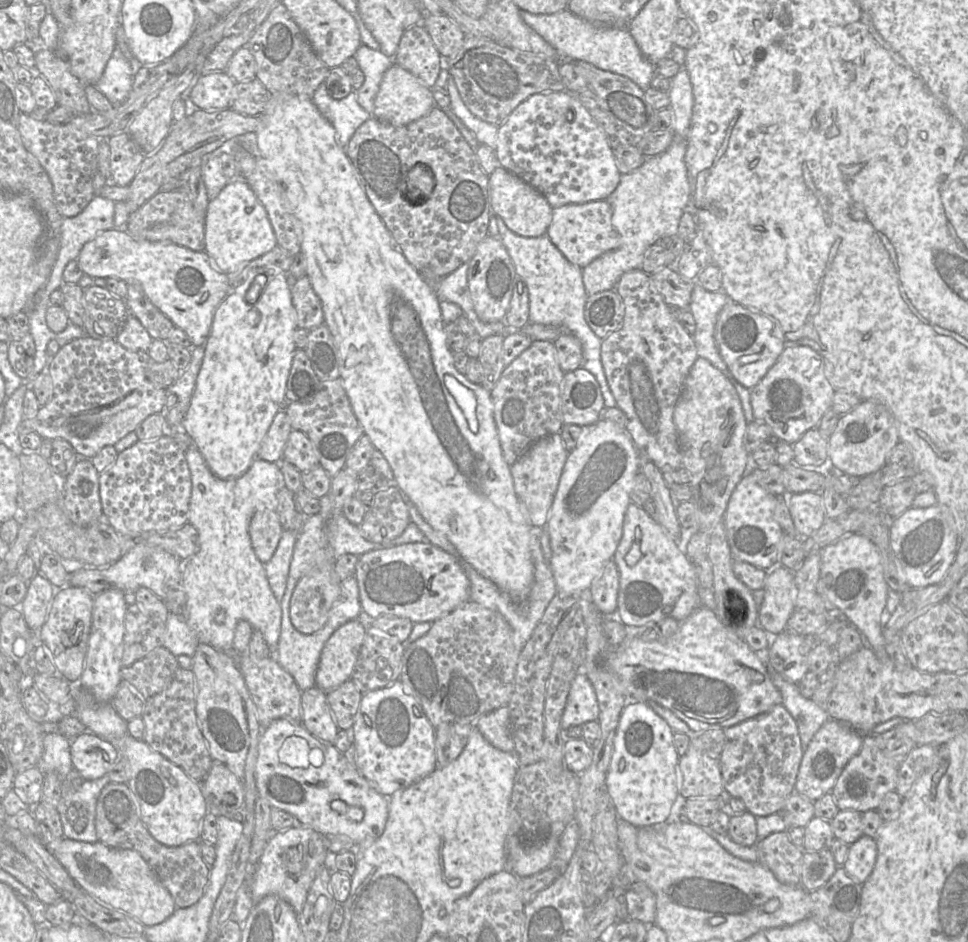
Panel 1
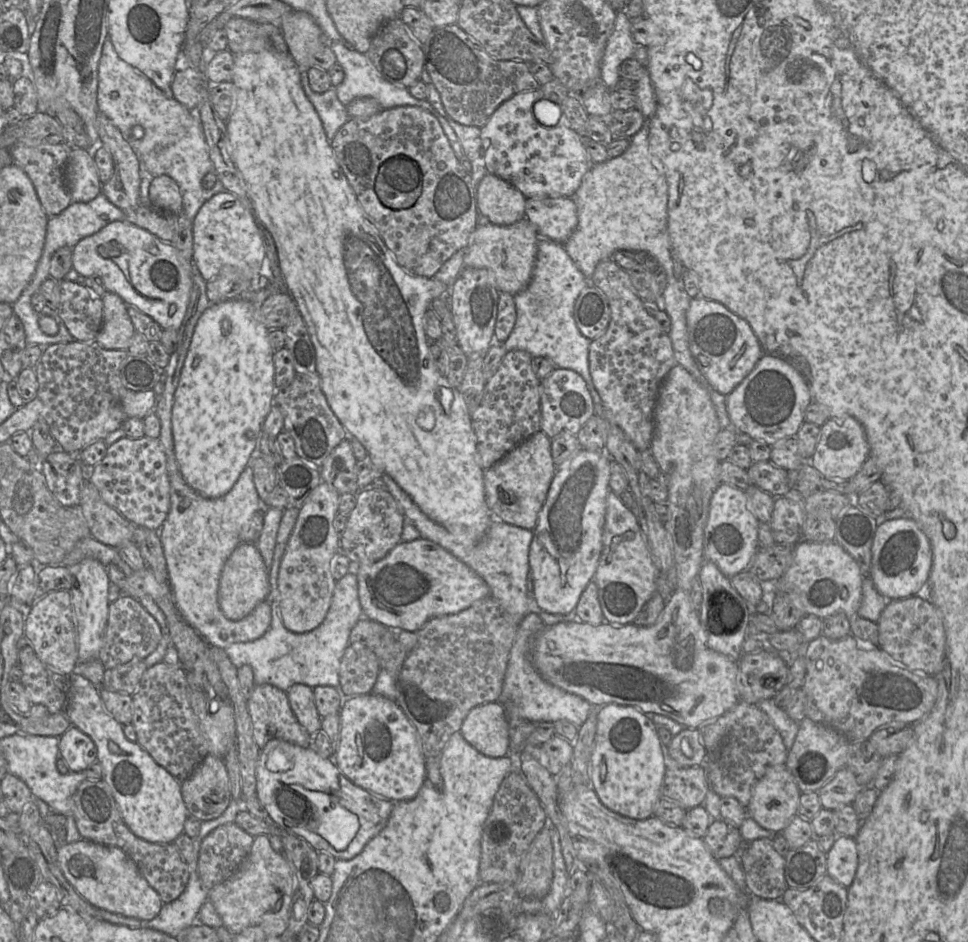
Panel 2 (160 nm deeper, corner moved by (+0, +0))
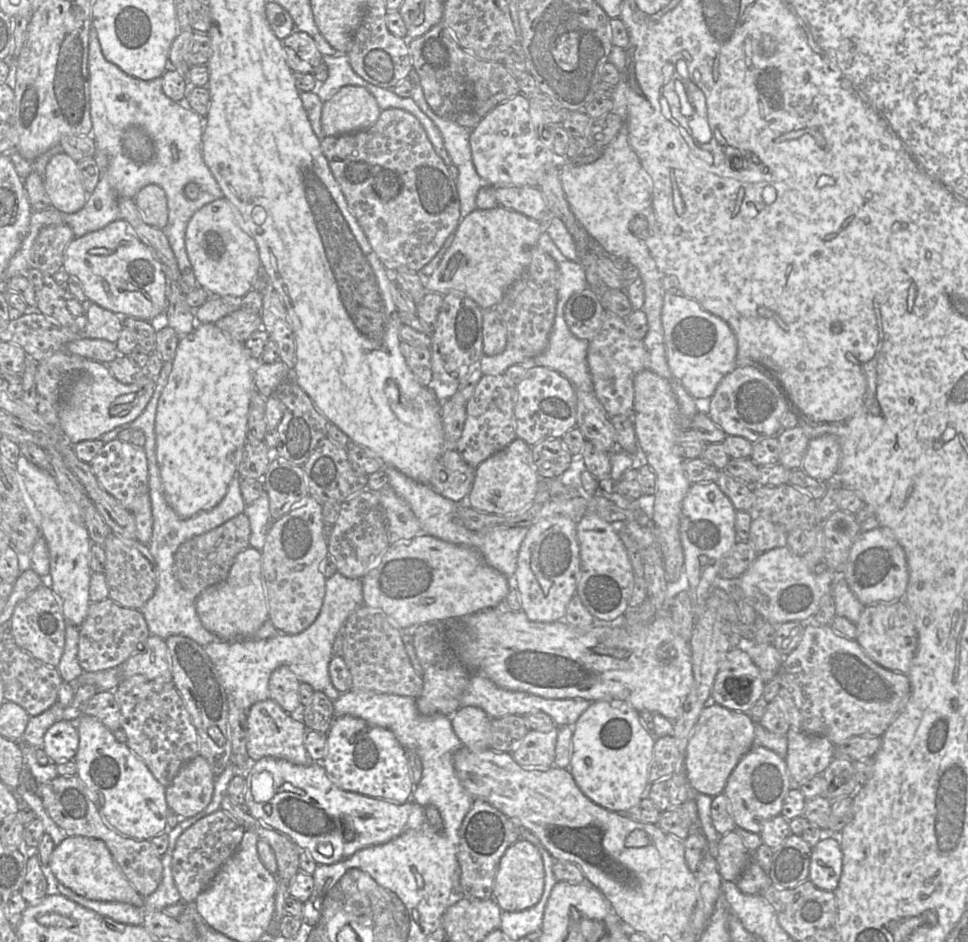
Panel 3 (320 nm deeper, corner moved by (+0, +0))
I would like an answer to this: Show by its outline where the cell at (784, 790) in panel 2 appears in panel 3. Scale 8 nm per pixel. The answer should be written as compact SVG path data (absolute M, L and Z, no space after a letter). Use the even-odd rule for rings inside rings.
M754 745L731 772L723 793L729 799L737 827L759 834L766 821L781 814L783 801L792 787L786 760L767 748Z

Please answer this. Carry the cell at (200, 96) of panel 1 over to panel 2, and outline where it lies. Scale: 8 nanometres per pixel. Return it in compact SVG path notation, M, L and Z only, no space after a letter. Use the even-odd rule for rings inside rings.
M187 68L175 71L171 82L171 91L173 98L184 105L189 110L197 108L203 99L208 98L208 78L200 69Z

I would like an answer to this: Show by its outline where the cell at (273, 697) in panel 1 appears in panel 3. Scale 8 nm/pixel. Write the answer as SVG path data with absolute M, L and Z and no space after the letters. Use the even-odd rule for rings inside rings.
M268 698L252 705L248 711L247 754L251 762L264 757L284 759L296 765L308 765L312 761L305 748L305 737L308 732L303 721L285 712L278 703Z

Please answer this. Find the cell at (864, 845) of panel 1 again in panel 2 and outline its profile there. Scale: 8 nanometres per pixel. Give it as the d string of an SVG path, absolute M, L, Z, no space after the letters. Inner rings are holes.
M838 836L826 853L827 875L848 888L858 867L856 841L847 836Z

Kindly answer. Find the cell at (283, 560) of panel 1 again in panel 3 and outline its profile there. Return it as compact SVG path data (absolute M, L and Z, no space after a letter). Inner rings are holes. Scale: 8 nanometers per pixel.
M263 490L258 499L246 505L244 512L249 519L251 535L249 544L251 547L261 551L264 547L266 534L272 522L269 510L269 498Z

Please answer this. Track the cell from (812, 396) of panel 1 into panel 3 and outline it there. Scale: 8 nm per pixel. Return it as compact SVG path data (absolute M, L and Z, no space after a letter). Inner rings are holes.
M745 365L736 367L718 383L710 399L708 416L728 436L741 436L754 444L784 430L782 416L790 408L785 391L774 377L755 366Z

